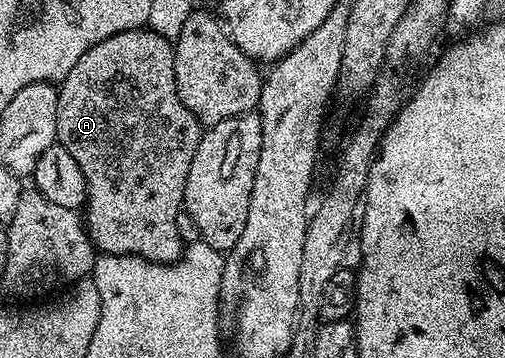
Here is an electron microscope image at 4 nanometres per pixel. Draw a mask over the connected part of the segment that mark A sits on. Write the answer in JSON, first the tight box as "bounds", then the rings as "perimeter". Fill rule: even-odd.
{"bounds":[57,28,203,262],"perimeter":[[[150,28],[119,32],[115,36],[107,36],[95,48],[83,52],[79,56],[79,64],[67,72],[67,76],[59,83],[57,92],[57,142],[67,152],[71,152],[71,160],[79,164],[79,172],[85,177],[85,192],[87,201],[83,207],[83,221],[89,232],[89,239],[101,254],[135,254],[139,258],[146,258],[152,262],[175,262],[181,257],[183,241],[177,231],[177,217],[182,217],[185,201],[185,185],[187,172],[191,168],[191,160],[195,156],[195,148],[199,144],[203,133],[202,123],[183,104],[175,84],[175,64],[173,63],[174,43],[157,35]]]}

